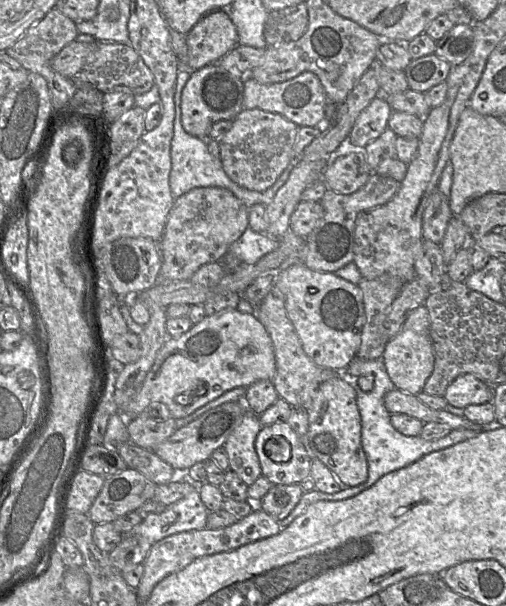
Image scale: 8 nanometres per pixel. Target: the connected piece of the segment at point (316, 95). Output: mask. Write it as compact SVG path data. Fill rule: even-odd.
M303 72L297 77L281 83L261 84L246 75L242 109L260 109L277 113L299 127L321 127L325 122L325 106L328 99L318 77Z

